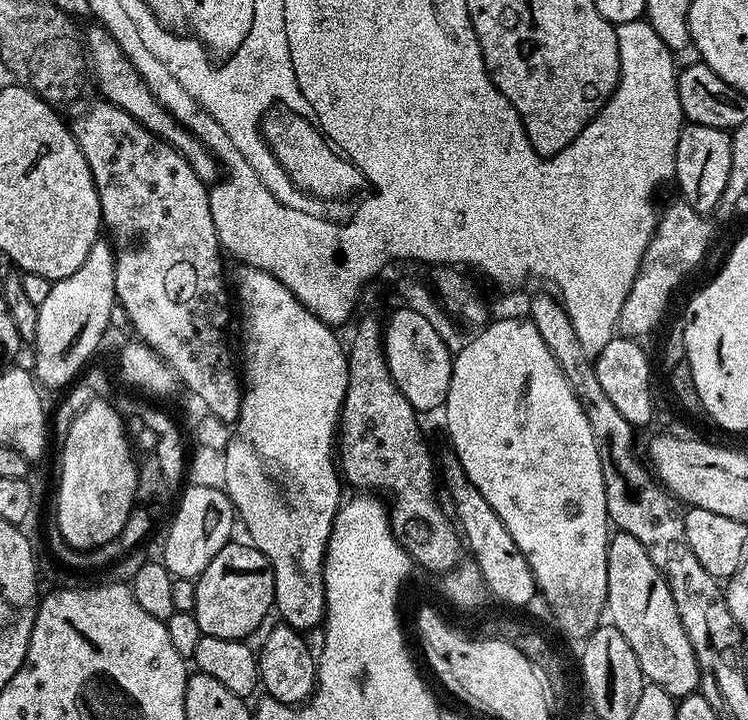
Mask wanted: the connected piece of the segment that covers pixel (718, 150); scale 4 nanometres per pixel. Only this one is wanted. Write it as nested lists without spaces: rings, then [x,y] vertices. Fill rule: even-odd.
[[[685,123],[678,138],[674,177],[675,183],[680,183],[683,203],[691,206],[694,212],[712,214],[712,211],[717,211],[730,178],[731,161],[732,137],[725,129]]]

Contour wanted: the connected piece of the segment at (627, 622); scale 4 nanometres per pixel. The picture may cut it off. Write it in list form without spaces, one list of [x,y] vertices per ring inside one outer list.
[[[619,530],[611,533],[606,554],[606,582],[607,619],[634,650],[645,681],[662,686],[666,694],[677,698],[693,695],[700,686],[700,671],[692,643],[686,638],[686,630],[682,630],[682,618],[678,618],[674,598],[670,598],[670,586],[666,586],[658,566],[650,562],[646,546],[634,534]]]

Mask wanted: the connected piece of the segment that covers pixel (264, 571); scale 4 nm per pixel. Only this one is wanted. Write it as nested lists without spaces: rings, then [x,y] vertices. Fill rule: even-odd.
[[[229,542],[214,554],[210,566],[196,580],[196,610],[201,633],[214,638],[244,640],[263,622],[274,608],[274,574],[270,562],[251,543],[236,544]]]

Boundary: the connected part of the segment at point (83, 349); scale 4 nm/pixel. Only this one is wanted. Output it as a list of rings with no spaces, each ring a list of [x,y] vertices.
[[[97,240],[82,266],[65,280],[55,281],[46,302],[38,306],[34,375],[45,389],[71,385],[92,360],[112,320],[112,307],[115,309],[118,304],[115,277],[115,253],[107,241]]]

